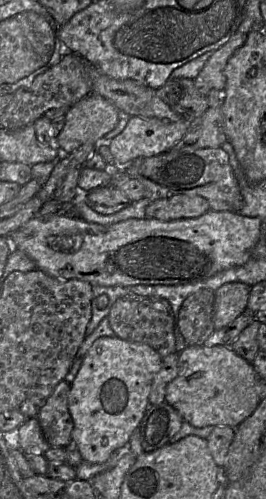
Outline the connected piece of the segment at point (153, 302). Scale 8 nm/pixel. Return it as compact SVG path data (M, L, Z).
M127 294L113 304L108 315L115 335L121 339L149 345L161 358L176 353L175 316L170 303L160 297Z

